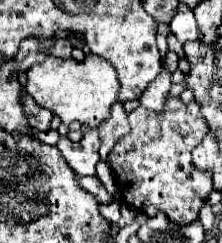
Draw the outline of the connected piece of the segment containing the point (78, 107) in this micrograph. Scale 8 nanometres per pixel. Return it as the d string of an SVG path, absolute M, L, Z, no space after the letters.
M92 53L86 55L86 59L80 63L74 59L48 57L44 63L34 65L28 71L26 83L28 95L36 99L40 107L58 115L64 125L80 121L82 125L90 127L100 127L106 121L106 117L110 117L110 107L118 101L118 89L120 81L110 61Z

